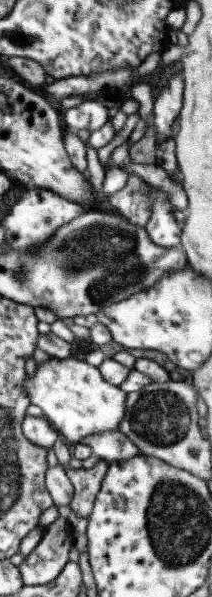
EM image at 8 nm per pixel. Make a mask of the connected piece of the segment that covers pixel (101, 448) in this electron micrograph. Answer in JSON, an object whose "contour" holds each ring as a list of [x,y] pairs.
{"contour":[[[120,430],[91,434],[76,443],[90,446],[93,454],[105,461],[130,460],[141,454],[138,446]]]}

